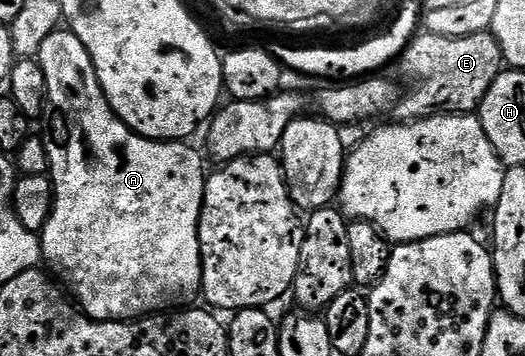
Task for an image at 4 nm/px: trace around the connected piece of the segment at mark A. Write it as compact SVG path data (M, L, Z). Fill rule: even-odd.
M60 28L54 30L49 36L45 36L45 44L41 44L37 61L45 72L45 84L47 85L47 115L45 118L47 134L45 133L45 141L49 152L49 164L51 165L49 177L51 185L55 188L55 203L53 204L51 219L47 221L41 232L41 245L45 262L48 262L53 269L59 270L60 276L65 281L72 282L70 293L73 295L74 301L78 303L84 314L98 322L129 322L144 316L154 316L160 312L171 312L176 308L190 307L194 303L191 301L200 297L203 288L199 217L203 207L203 193L205 192L208 171L203 170L202 156L193 147L187 146L191 144L186 141L160 142L153 138L142 138L140 134L130 130L113 112L113 108L97 80L97 72L93 68L93 60L89 56L89 52L85 48L85 44L81 44L81 40L77 40L77 36L72 30Z

